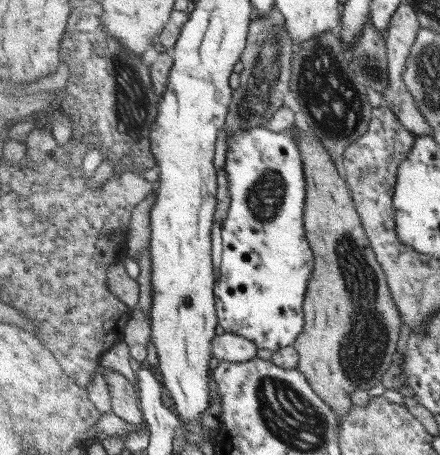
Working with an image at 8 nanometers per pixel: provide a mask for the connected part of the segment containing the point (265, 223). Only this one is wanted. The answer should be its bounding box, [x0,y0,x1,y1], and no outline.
[215,127,315,352]

